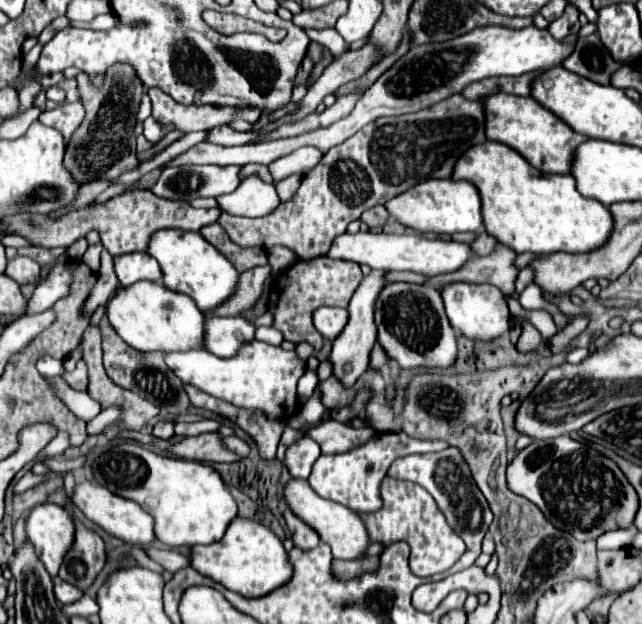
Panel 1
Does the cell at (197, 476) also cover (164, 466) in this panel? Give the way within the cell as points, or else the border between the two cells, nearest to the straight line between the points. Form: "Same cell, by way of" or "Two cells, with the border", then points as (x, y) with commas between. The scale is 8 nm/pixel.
Same cell, by way of (178, 481)

